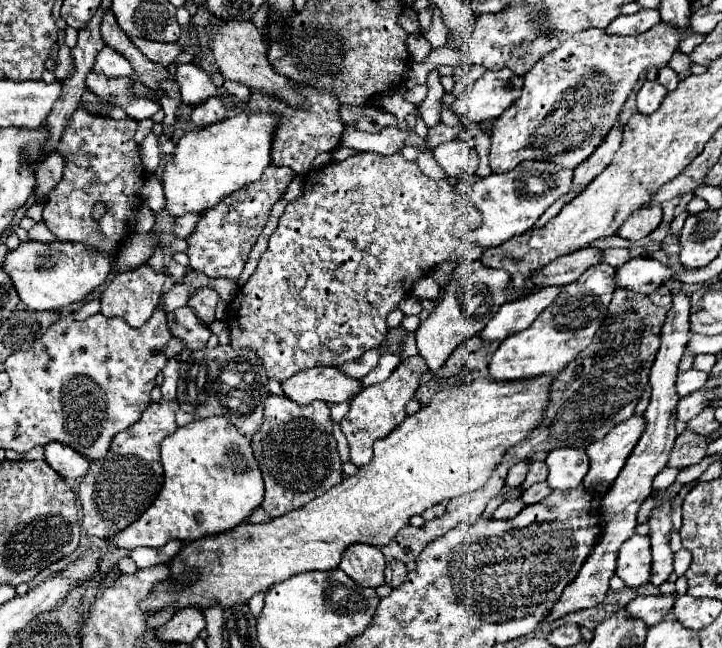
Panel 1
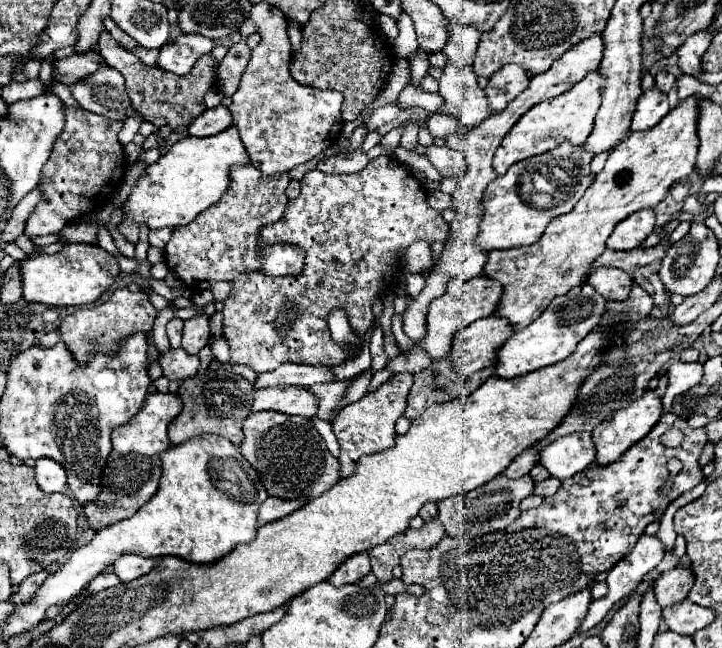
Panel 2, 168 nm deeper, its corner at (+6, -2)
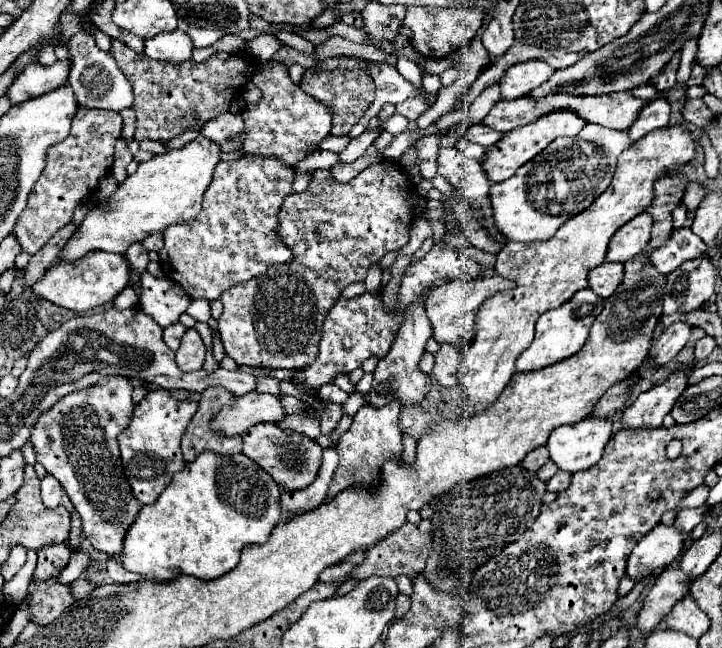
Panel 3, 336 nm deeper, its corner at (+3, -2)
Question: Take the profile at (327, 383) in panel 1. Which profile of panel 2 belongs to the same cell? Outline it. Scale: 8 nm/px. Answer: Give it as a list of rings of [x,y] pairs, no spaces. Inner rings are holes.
[[[285,385],[285,387],[269,387],[255,391],[251,413],[257,411],[277,411],[285,415],[299,415],[311,419],[317,415],[317,397],[305,387]]]

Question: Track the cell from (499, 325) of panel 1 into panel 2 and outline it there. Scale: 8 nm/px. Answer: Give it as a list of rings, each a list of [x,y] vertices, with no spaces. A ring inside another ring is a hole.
[[[491,315],[479,319],[455,335],[447,359],[457,375],[471,377],[475,371],[489,365],[497,353],[497,347],[501,347],[513,331],[515,329],[501,317]]]

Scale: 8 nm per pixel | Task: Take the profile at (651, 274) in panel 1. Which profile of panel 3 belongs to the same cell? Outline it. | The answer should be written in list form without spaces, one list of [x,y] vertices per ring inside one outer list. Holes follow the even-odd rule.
[[[602,263],[596,269],[590,271],[588,275],[588,285],[590,289],[594,289],[602,299],[608,299],[616,287],[622,283],[622,275],[624,275],[624,265],[622,263]]]

